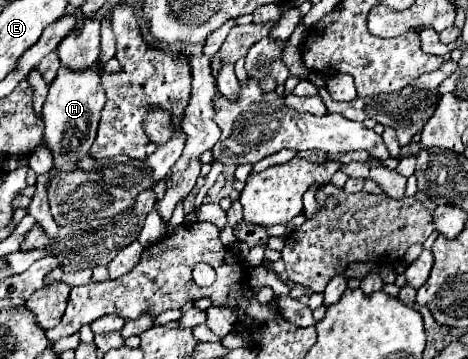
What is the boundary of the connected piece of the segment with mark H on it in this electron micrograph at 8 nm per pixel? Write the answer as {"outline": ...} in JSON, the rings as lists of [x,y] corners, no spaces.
{"outline":[[[59,68],[57,78],[51,82],[49,86],[49,94],[47,100],[43,104],[43,122],[45,122],[45,130],[43,130],[43,146],[49,148],[49,152],[53,154],[53,168],[57,172],[73,172],[79,168],[79,160],[83,160],[91,146],[95,144],[95,136],[97,136],[97,126],[99,126],[99,112],[105,104],[105,92],[99,86],[99,68],[87,68],[85,72],[73,72],[69,68]]]}

